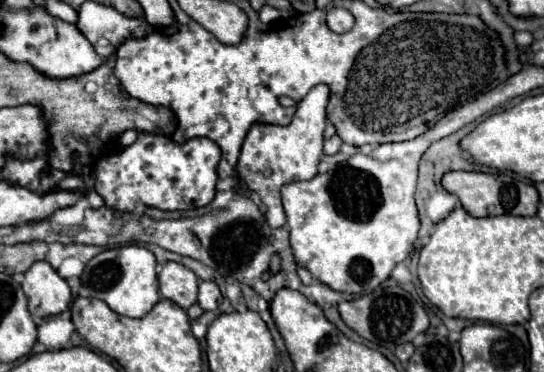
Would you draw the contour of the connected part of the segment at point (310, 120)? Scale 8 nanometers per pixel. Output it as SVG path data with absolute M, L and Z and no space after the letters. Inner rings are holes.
M320 83L308 91L308 95L298 103L296 113L288 125L270 125L256 123L248 131L242 153L236 167L236 177L246 185L248 191L256 191L266 205L266 219L270 227L284 227L286 215L280 199L280 187L296 181L308 181L318 175L318 163L322 157L324 145L324 127L328 123L326 107L328 107L330 87Z

